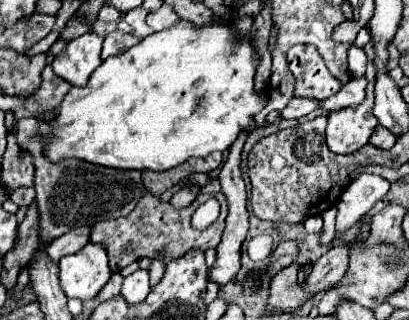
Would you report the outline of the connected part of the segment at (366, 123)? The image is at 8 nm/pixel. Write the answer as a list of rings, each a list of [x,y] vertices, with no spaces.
[[[375,81],[366,86],[366,100],[360,106],[344,108],[328,114],[326,144],[336,154],[352,154],[368,144],[378,120],[372,113]]]

